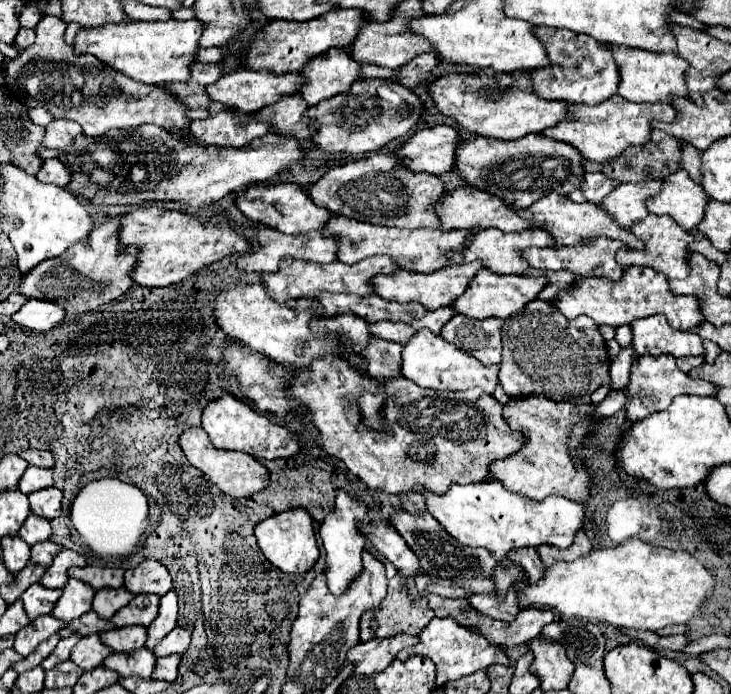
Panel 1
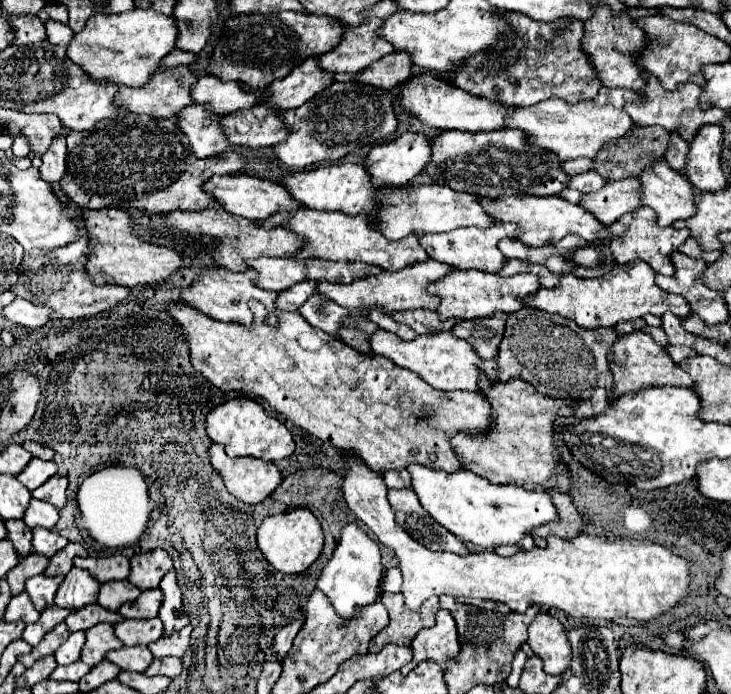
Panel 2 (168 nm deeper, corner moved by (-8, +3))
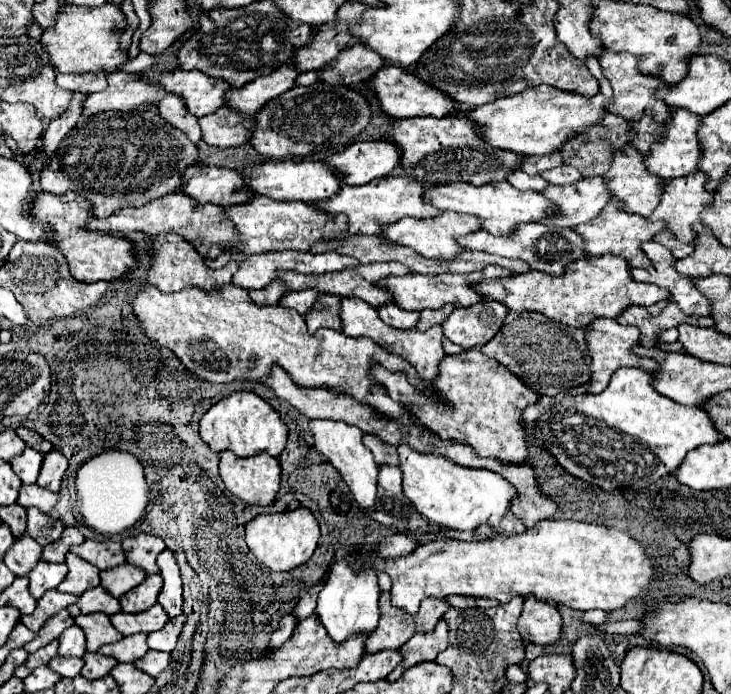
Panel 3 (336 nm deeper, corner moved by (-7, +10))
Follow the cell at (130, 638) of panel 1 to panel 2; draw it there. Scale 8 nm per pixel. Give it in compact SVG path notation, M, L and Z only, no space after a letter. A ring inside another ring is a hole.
M159 618L153 620L123 620L113 626L117 638L125 644L151 644L153 640L161 638L163 622ZM129 640L145 640L145 642L129 642Z

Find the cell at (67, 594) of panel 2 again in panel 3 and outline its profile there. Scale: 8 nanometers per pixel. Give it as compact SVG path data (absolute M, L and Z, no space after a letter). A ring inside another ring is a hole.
M68 553L66 565L68 565L68 575L56 587L58 591L72 593L72 595L82 595L86 589L100 585L100 577L98 577L100 571L94 565L90 565L88 561L84 561L82 557L78 557L74 553Z

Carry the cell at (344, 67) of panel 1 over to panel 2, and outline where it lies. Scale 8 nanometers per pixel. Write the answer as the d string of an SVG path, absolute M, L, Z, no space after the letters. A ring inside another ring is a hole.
M309 58L303 64L299 64L297 68L293 68L293 72L289 72L289 76L269 84L267 86L269 100L263 100L263 102L273 104L279 112L299 108L309 98L313 98L315 94L325 90L333 82L331 78L333 78L333 74L323 72L317 58Z

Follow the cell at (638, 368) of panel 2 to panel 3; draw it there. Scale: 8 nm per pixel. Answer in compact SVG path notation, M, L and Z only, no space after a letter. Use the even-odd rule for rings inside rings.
M600 317L586 329L588 329L588 349L592 355L592 379L590 379L592 393L600 393L610 383L612 373L618 371L620 367L640 367L650 373L660 369L660 365L656 361L652 361L650 357L642 357L642 355L634 353L634 347L640 345L640 333L636 327L620 325L620 323L616 323L616 319Z

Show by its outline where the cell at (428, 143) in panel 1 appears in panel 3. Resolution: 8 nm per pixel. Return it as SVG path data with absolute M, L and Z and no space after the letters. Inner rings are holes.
M360 141L354 143L350 147L346 147L340 153L334 153L326 159L326 163L330 163L340 175L344 173L344 183L346 185L366 185L372 179L380 179L380 177L388 177L394 167L400 165L402 161L402 149L392 143L392 141Z

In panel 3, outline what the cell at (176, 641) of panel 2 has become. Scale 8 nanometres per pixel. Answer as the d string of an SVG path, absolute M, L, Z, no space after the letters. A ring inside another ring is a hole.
M180 615L180 617L174 617L170 619L160 631L154 631L148 635L148 647L150 649L156 649L156 651L174 651L176 647L176 641L178 641L178 635L184 627L184 621L186 621L186 615Z

